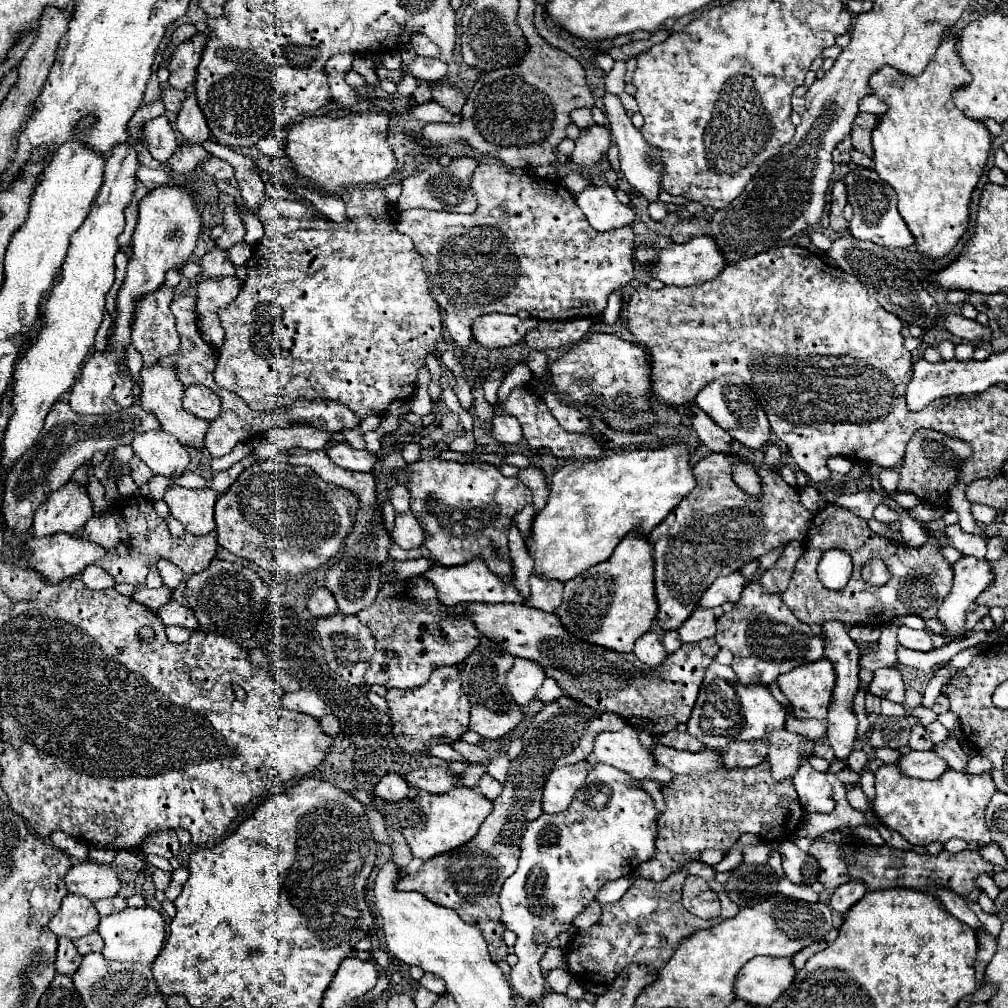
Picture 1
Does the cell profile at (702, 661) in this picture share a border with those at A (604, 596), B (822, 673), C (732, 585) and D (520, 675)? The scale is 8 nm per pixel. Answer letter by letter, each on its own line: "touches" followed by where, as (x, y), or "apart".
A: touches (587, 640)
B: apart
C: apart
D: touches (534, 661)

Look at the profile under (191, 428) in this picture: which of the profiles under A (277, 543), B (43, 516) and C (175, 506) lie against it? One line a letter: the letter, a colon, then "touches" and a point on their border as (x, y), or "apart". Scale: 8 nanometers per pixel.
A: apart
B: apart
C: apart

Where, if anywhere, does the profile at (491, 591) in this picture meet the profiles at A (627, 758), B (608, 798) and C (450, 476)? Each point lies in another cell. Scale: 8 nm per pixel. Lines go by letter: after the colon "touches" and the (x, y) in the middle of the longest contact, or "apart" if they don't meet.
A: apart
B: apart
C: touches (483, 561)

